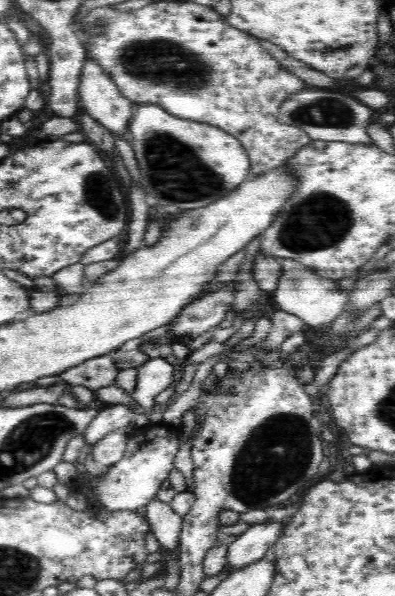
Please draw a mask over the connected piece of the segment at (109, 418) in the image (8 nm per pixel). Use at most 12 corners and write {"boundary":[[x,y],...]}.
{"boundary":[[110,404],[84,430],[85,444],[136,419],[135,408]]}

